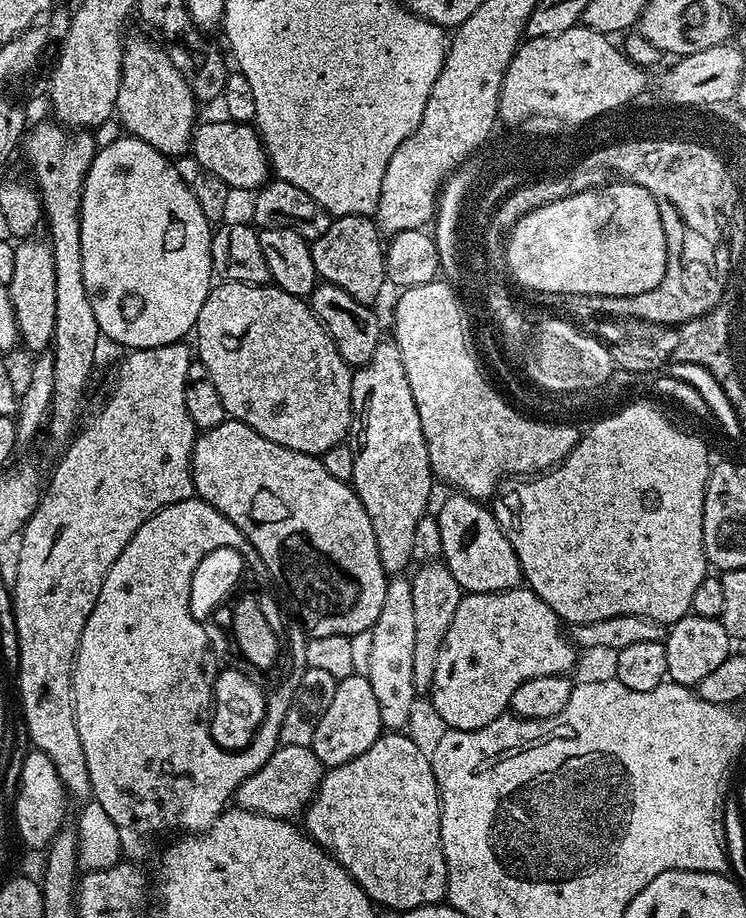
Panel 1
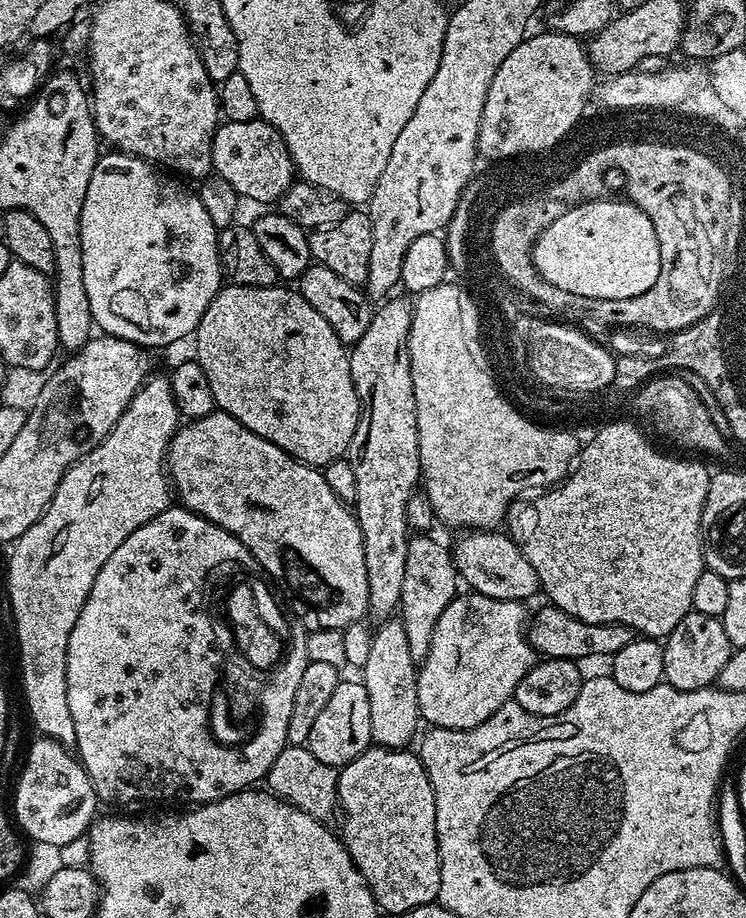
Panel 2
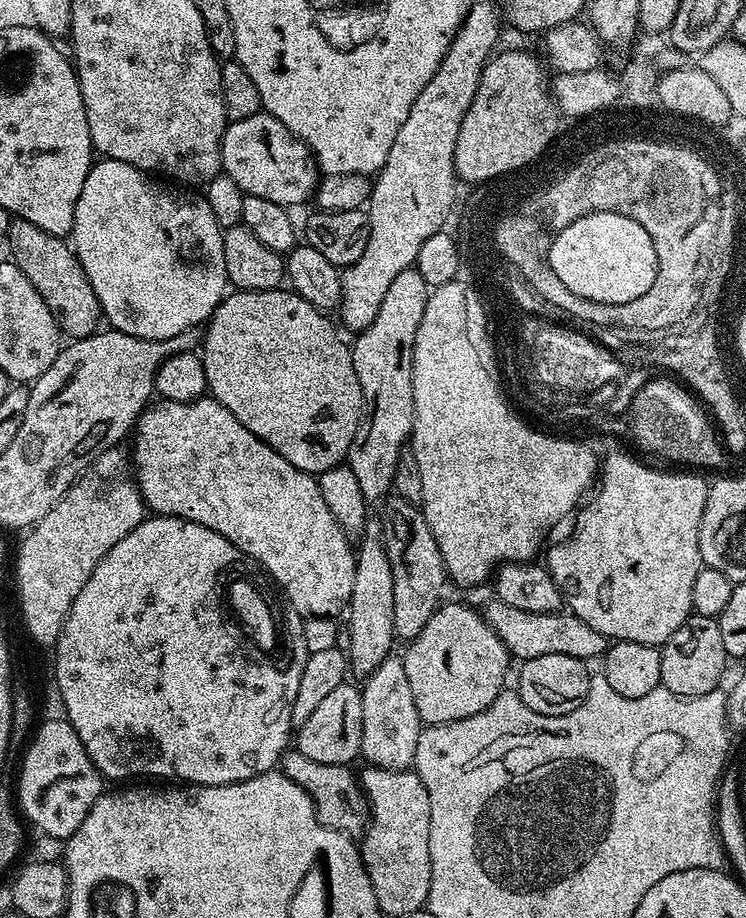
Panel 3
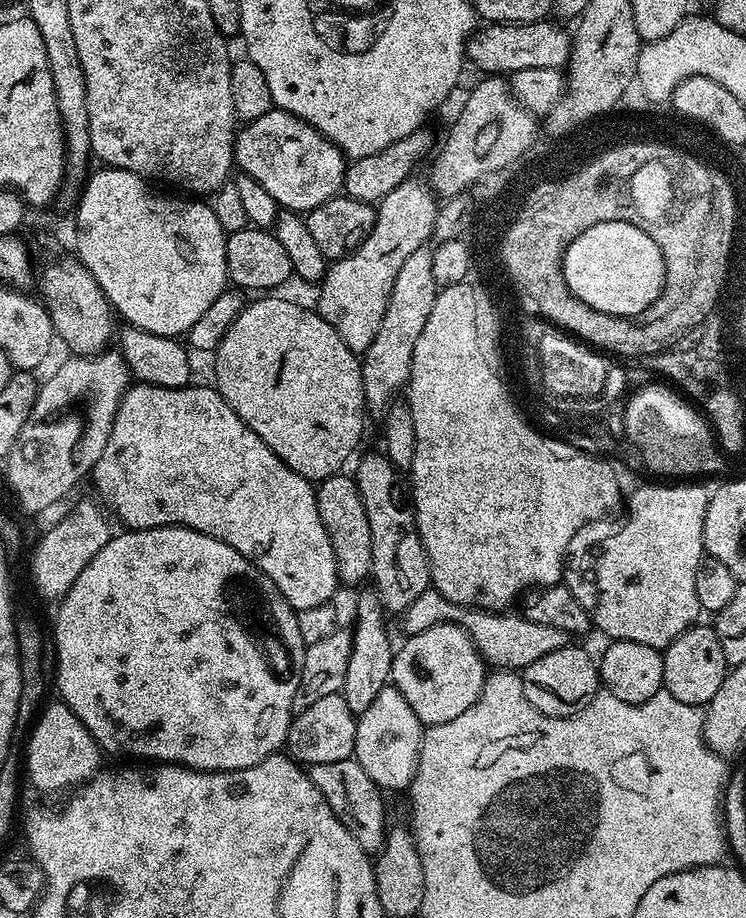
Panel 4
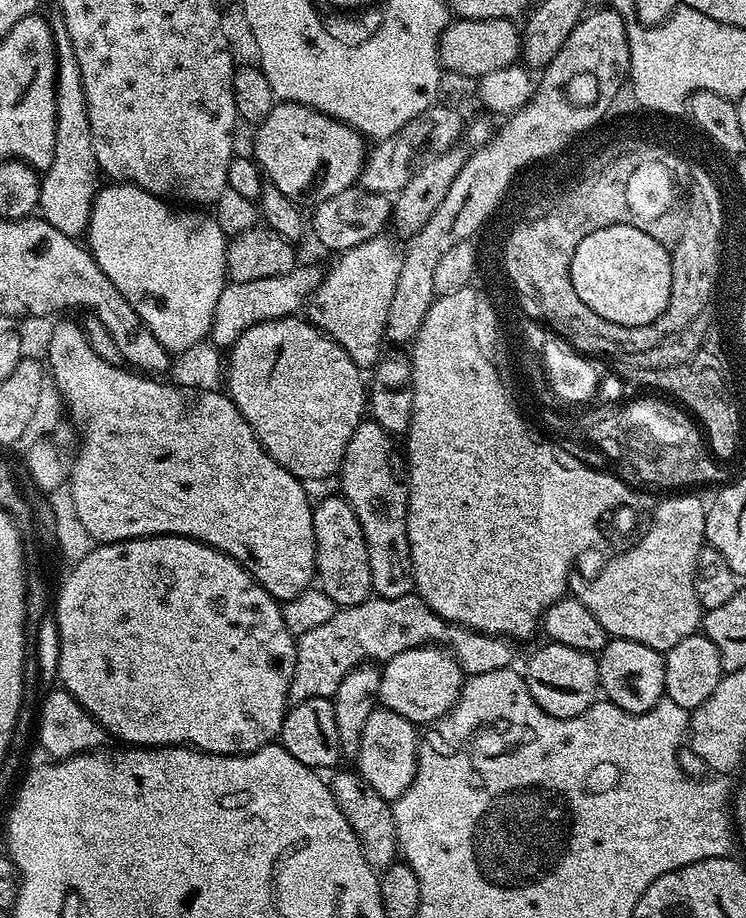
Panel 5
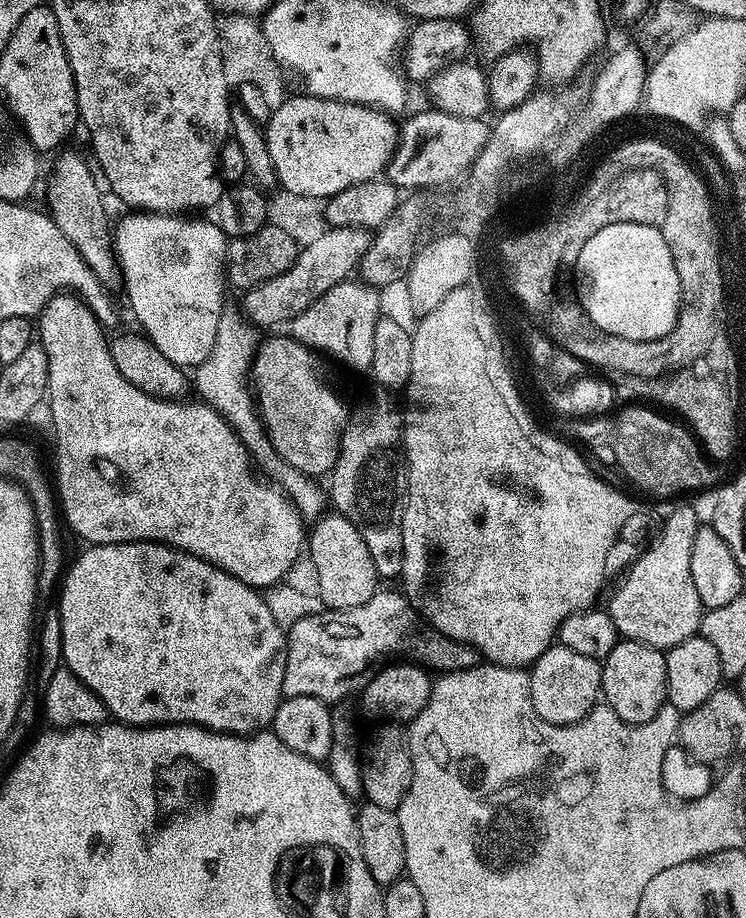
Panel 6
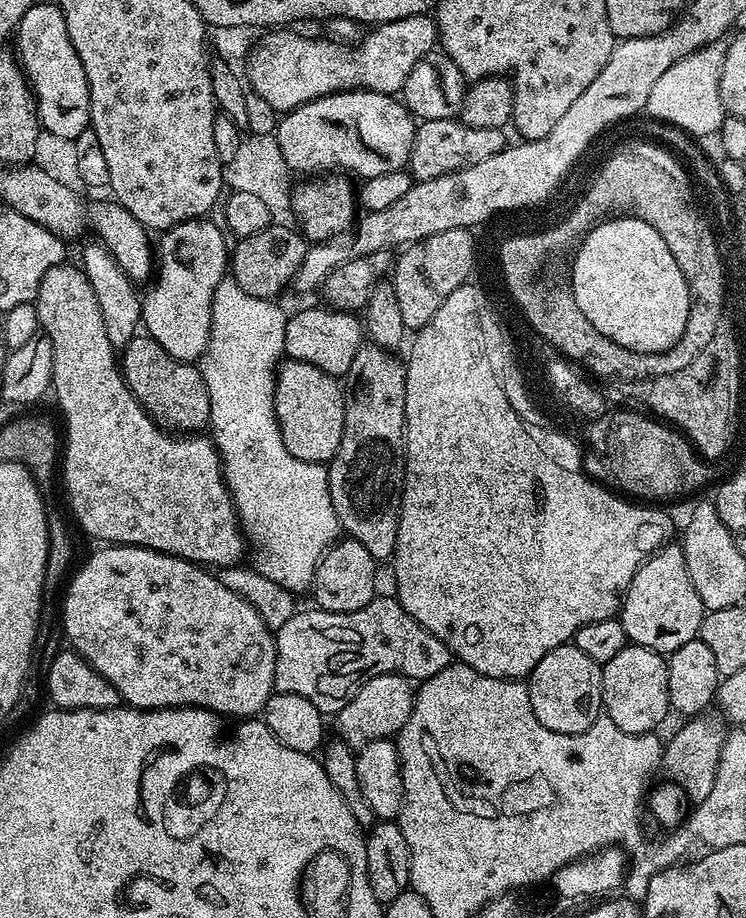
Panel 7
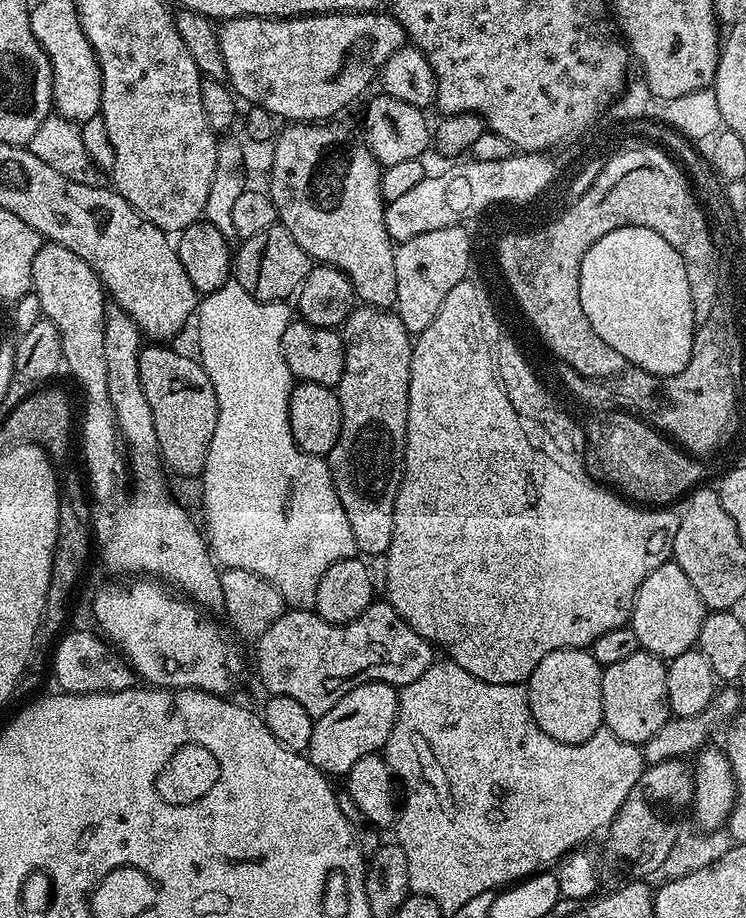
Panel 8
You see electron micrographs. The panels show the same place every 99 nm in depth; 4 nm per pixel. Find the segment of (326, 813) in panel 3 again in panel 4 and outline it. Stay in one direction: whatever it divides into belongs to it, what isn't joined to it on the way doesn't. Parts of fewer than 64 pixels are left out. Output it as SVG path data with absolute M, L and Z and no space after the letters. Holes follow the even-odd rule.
M355 758L342 762L322 762L311 765L307 774L308 779L314 782L314 786L318 786L330 809L345 824L346 830L354 836L362 850L369 854L379 853L390 827L388 812L384 809L385 793L373 782L370 774L362 770L360 763Z

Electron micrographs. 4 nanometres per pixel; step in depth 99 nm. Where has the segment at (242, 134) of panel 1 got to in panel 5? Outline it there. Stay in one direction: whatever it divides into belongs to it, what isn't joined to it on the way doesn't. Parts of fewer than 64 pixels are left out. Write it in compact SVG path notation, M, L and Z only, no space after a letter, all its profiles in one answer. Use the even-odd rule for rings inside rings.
M277 102L270 110L270 114L266 114L264 121L255 125L254 132L256 137L252 140L250 152L261 173L266 177L267 183L278 186L278 190L282 190L282 194L286 194L292 200L319 202L334 194L342 194L342 190L353 187L360 179L366 155L365 137L349 124L343 124L341 120L335 120L332 116L315 112L310 106Z

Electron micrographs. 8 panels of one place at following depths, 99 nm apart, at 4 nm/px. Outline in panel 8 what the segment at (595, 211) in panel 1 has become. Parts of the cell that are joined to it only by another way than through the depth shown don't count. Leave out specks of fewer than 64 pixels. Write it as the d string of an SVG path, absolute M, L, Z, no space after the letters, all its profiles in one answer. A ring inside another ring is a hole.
M626 226L598 238L582 258L580 297L582 314L590 318L598 338L614 346L631 367L669 376L690 362L698 325L686 266L662 234L642 226Z

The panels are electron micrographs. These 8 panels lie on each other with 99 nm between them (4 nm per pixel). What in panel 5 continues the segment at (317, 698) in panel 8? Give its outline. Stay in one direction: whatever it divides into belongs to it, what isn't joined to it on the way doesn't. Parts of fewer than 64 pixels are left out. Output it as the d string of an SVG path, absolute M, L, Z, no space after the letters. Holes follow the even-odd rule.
M409 594L388 600L376 596L363 600L353 608L336 610L332 617L321 619L314 630L306 630L296 642L296 665L288 698L292 704L319 696L332 697L338 682L352 668L365 662L383 662L402 654L402 650L434 644L447 648L468 676L490 674L490 670L513 667L517 645L506 636L491 636L460 624L451 624L434 612L422 597Z

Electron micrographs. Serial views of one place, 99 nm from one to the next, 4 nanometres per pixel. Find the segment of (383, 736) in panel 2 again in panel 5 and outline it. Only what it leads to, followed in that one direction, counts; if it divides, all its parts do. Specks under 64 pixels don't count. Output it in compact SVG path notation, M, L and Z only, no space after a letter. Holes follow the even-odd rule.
M377 707L370 714L360 735L360 748L354 757L355 767L360 776L382 794L382 798L394 802L410 790L416 773L416 750L418 747L418 728L402 714L394 714L389 708Z

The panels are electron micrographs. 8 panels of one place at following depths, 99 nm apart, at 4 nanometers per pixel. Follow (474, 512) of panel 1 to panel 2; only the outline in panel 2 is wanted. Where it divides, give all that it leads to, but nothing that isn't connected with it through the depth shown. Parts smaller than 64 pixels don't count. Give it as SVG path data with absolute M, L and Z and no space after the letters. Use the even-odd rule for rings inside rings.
M468 530L454 547L454 563L461 581L469 585L471 591L498 598L499 600L519 600L528 602L532 595L540 592L538 574L534 574L534 566L522 554L519 544L511 535L500 530Z

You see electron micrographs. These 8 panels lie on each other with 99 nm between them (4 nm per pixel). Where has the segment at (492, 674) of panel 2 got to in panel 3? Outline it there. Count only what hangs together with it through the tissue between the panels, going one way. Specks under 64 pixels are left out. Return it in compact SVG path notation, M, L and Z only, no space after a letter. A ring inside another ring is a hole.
M441 603L430 622L402 652L406 666L406 679L410 681L410 691L414 694L414 706L418 710L421 721L429 724L449 724L462 718L470 718L474 714L482 714L500 692L505 691L504 679L508 676L510 657L502 638L490 627L479 611L476 612L468 604Z

